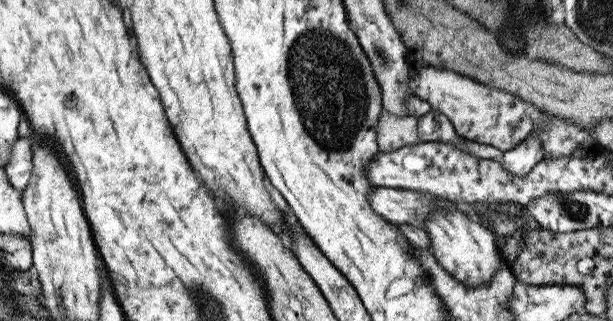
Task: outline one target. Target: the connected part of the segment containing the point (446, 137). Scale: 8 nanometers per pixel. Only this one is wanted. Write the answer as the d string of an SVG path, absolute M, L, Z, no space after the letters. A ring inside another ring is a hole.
M430 109L429 113L418 116L418 133L422 141L427 142L443 142L452 145L455 149L463 152L470 152L471 156L478 159L494 159L502 158L502 150L491 145L485 145L468 141L460 137L454 129L453 123L438 111Z

